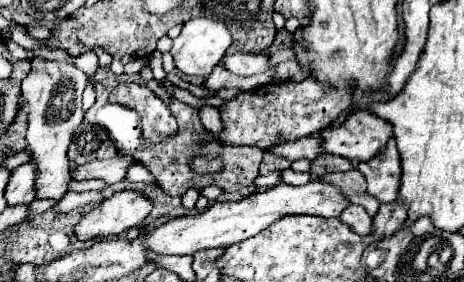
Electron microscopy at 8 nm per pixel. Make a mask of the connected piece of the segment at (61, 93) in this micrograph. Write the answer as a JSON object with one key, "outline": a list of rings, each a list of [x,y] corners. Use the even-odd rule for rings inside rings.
{"outline":[[[42,56],[32,60],[28,76],[22,80],[22,96],[28,104],[28,148],[34,152],[34,162],[38,166],[38,198],[56,198],[60,200],[68,192],[70,182],[70,160],[66,148],[70,146],[70,136],[74,128],[84,118],[82,112],[82,92],[86,86],[86,74],[78,70],[72,62],[54,62]]]}

